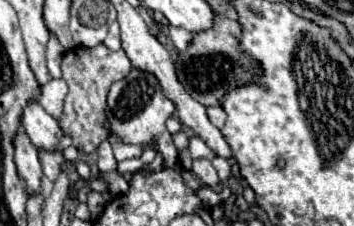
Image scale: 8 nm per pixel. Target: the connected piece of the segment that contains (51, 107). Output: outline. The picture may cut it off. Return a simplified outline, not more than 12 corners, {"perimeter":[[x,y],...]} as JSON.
{"perimeter":[[51,80],[41,88],[39,104],[53,118],[63,112],[65,80]]}

